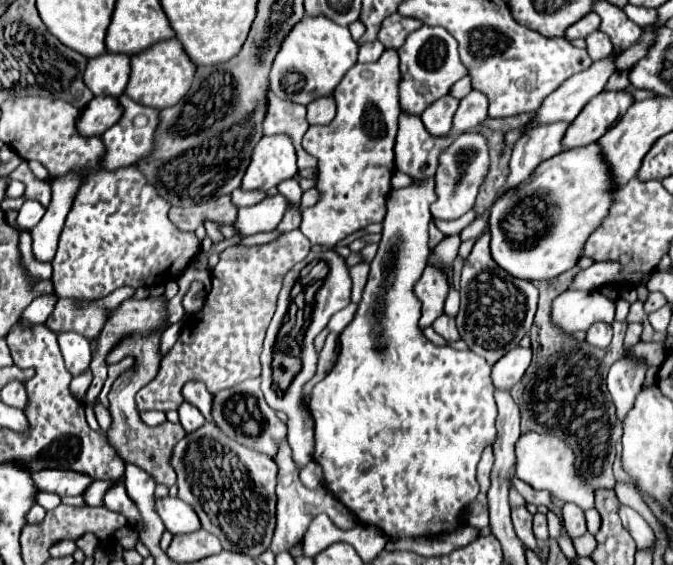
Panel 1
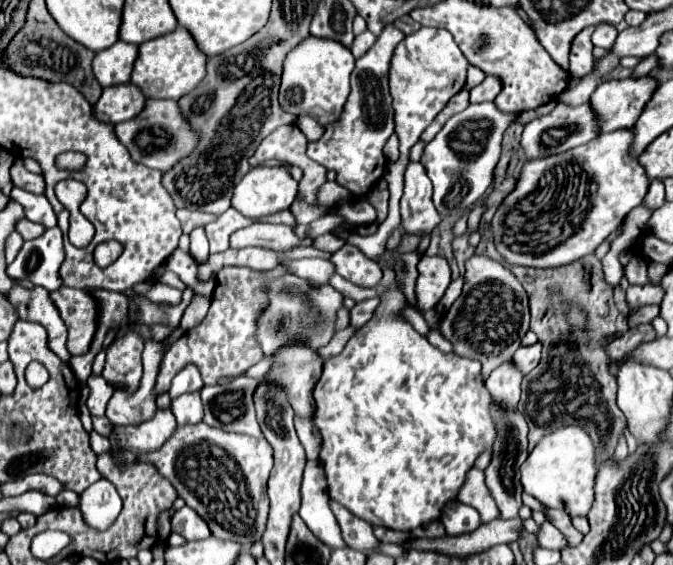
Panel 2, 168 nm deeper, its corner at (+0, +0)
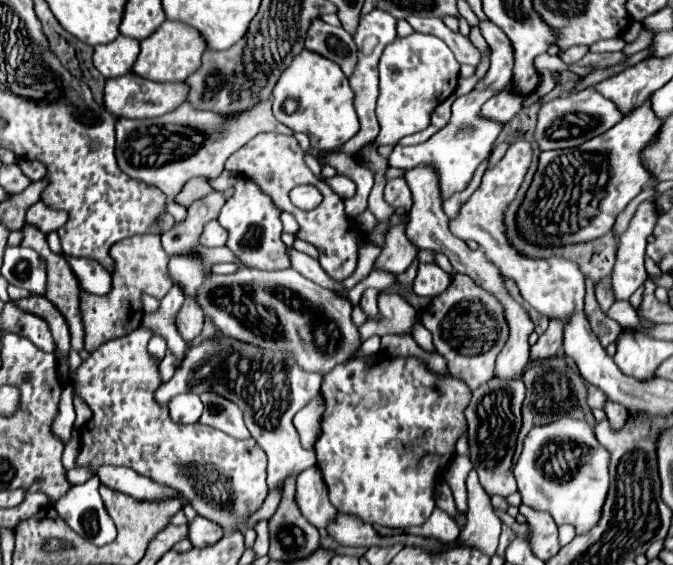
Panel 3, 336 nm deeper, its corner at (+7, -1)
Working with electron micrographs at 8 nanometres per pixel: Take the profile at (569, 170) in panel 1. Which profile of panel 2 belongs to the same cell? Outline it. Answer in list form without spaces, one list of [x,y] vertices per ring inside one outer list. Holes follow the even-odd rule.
[[[619,129],[563,155],[527,161],[517,187],[491,223],[495,247],[505,261],[523,267],[559,267],[591,255],[647,193],[649,177],[631,157],[631,145],[633,129]]]

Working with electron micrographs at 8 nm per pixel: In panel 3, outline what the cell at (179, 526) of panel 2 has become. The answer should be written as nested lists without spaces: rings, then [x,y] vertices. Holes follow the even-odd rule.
[[[196,516],[192,522],[188,522],[188,540],[192,546],[208,546],[220,540],[224,530],[218,524],[212,524],[210,520]]]

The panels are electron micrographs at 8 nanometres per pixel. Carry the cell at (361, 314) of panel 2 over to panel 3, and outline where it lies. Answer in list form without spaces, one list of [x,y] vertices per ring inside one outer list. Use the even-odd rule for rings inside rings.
[[[368,288],[362,294],[362,300],[360,300],[360,308],[362,308],[362,312],[366,314],[368,320],[380,320],[380,310],[376,306],[376,294],[378,294],[378,290]]]

